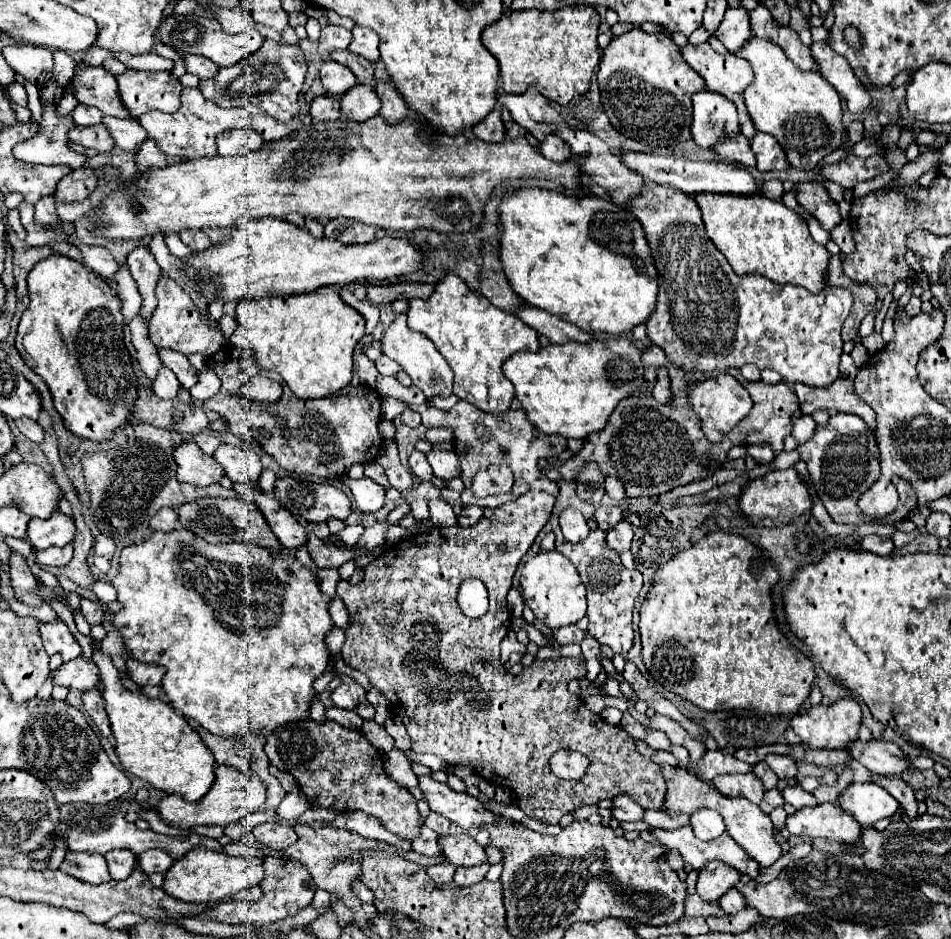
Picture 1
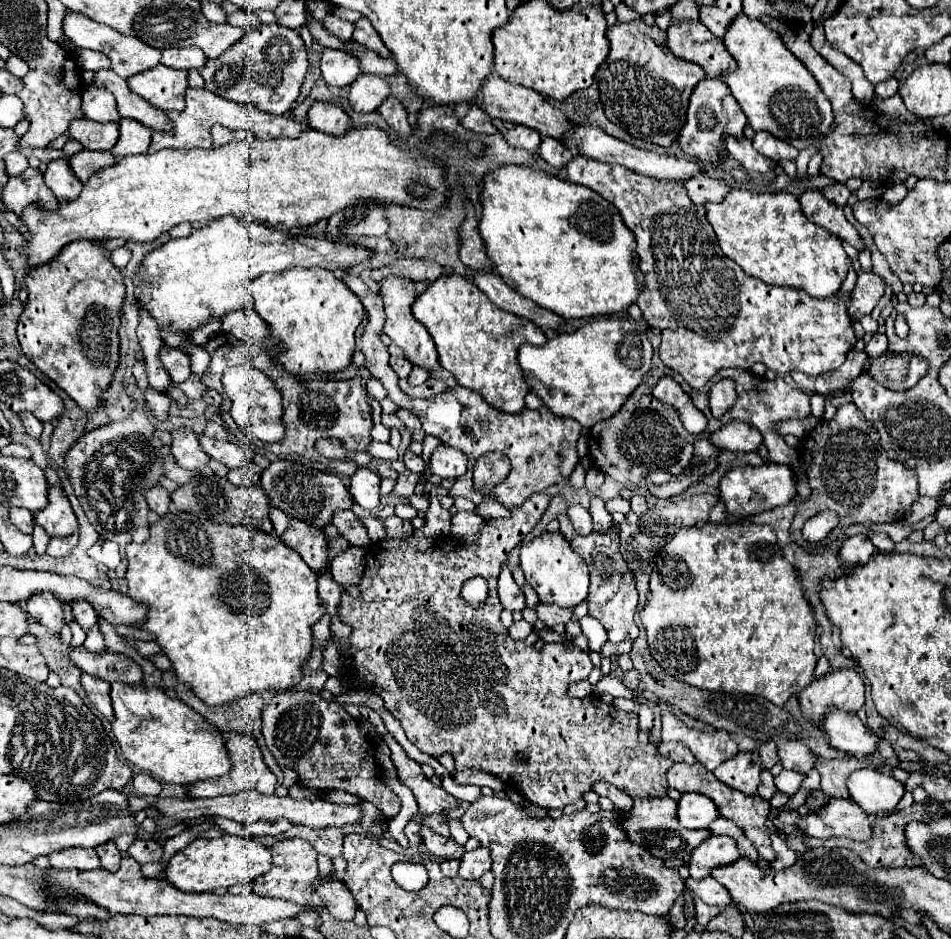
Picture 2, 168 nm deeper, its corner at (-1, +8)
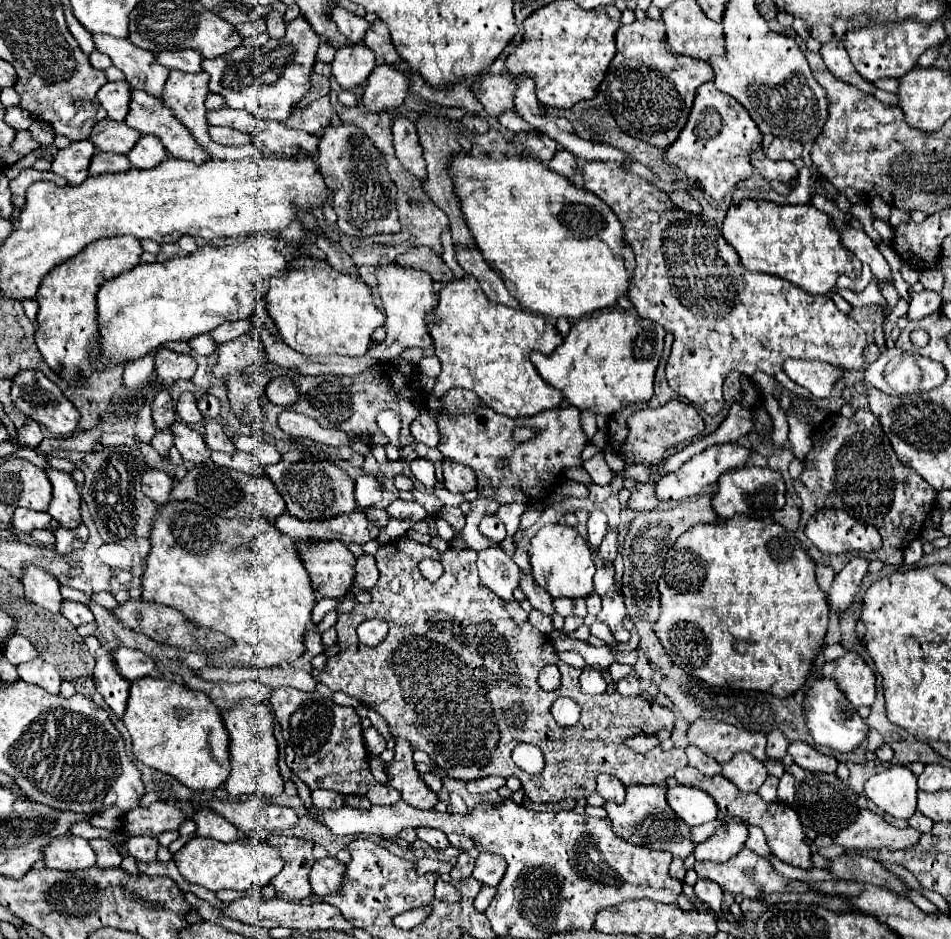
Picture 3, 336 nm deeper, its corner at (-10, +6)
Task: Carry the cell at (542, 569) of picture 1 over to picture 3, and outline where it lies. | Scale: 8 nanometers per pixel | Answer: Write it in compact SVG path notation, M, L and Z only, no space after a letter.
M555 523L541 527L529 545L531 555L531 569L535 575L535 581L549 591L551 597L589 597L593 593L593 575L595 575L595 563L591 549L587 541L577 533L575 527Z

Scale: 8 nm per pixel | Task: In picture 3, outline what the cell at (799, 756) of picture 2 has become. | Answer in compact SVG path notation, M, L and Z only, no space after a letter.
M795 741L789 745L789 753L793 755L795 763L807 771L817 771L817 773L835 773L839 761L831 755L819 753L811 745L803 741Z

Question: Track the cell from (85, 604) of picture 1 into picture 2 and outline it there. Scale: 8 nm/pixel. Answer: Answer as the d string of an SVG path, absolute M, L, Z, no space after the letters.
M86 601L72 603L72 615L84 629L92 629L98 623L98 615L96 615L94 607L90 607Z

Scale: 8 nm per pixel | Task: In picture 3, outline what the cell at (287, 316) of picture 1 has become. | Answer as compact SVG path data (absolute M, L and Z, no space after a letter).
M297 257L285 277L269 279L267 309L283 341L307 357L361 357L371 345L371 333L385 323L383 311L373 301L371 287L361 277L339 273L327 259L313 257Z

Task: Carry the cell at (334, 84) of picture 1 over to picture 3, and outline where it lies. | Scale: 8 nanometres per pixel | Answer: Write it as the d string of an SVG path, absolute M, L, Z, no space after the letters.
M345 45L335 53L333 77L343 89L353 89L367 81L375 65L375 53L365 45Z

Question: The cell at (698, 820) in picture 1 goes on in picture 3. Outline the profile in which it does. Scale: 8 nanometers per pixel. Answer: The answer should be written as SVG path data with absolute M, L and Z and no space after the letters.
M687 785L667 787L667 803L689 827L713 821L719 813L707 793Z

